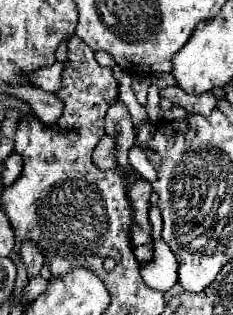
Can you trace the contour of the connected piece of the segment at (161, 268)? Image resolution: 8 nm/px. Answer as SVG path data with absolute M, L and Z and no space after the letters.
M154 242L154 256L152 262L142 266L142 276L148 276L148 286L166 292L178 280L178 262L166 242Z

